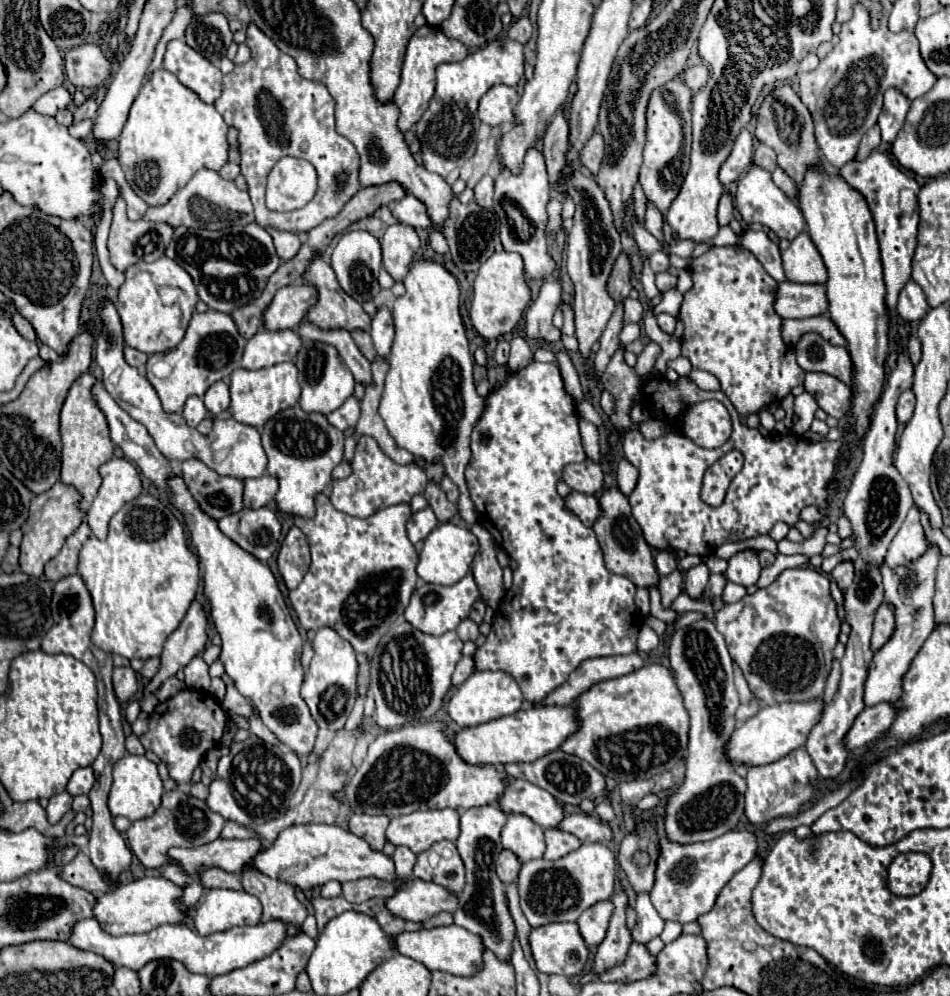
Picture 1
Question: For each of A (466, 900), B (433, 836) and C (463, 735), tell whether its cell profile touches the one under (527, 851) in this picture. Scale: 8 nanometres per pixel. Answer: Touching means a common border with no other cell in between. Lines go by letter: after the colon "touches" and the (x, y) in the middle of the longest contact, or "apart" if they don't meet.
A: touches (501, 832)
B: apart
C: apart

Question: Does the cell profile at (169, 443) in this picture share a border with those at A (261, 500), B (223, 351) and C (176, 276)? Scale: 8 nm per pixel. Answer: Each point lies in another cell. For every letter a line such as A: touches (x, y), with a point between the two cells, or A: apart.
A: touches (254, 477)
B: touches (158, 396)
C: touches (120, 322)

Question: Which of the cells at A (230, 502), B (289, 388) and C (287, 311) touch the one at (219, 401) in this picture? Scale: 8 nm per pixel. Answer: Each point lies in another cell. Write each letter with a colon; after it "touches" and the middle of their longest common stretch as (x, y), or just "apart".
A: apart
B: touches (229, 396)
C: apart

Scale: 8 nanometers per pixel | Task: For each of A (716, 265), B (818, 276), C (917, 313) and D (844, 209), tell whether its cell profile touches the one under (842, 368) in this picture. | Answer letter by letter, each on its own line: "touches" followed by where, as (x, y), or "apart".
A: touches (797, 362)
B: apart
C: apart
D: touches (852, 364)

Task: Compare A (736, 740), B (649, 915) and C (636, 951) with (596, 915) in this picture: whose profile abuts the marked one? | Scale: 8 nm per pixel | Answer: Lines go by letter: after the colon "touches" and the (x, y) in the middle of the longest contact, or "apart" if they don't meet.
A: apart
B: apart
C: apart

